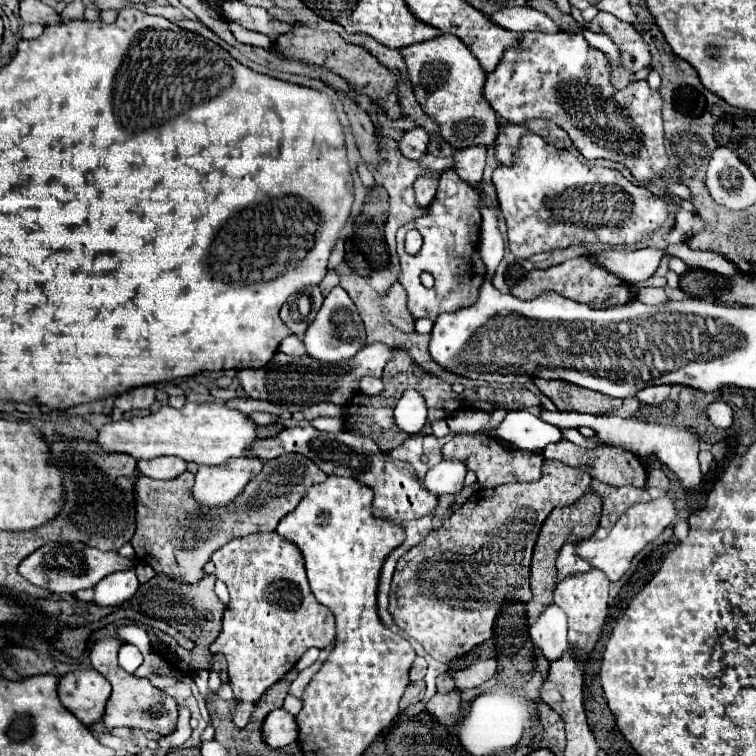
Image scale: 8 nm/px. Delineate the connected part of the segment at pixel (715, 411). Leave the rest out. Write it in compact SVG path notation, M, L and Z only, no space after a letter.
M721 400L711 402L707 406L707 416L709 416L711 424L715 428L721 428L721 430L725 430L725 428L729 428L733 424L733 410L731 410L731 406L727 402L721 402Z

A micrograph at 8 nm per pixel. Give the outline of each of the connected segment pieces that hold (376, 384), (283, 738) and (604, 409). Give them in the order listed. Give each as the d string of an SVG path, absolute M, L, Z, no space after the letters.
M363 378L359 386L361 386L361 392L365 394L379 394L383 390L383 382L379 378Z
M283 708L273 710L262 726L264 741L273 748L283 748L297 740L297 724L295 718Z
M533 378L533 382L557 406L557 410L565 410L565 412L573 410L573 412L603 416L603 414L611 414L619 410L623 404L623 400L619 398L585 390L585 388L579 388L575 384L567 384L561 380Z

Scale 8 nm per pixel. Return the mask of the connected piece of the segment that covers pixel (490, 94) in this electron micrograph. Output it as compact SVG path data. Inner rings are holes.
M581 32L521 34L519 44L515 48L505 50L499 66L487 74L483 96L503 120L509 120L513 124L521 124L529 118L553 120L559 128L563 128L569 134L573 146L581 152L585 160L605 158L621 162L639 182L663 176L663 170L669 164L663 144L663 118L659 92L651 90L645 80L633 82L623 90L613 90L609 82L609 64L605 54L591 48Z

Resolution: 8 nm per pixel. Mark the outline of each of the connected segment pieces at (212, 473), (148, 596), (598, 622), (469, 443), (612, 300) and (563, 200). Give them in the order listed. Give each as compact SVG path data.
M255 456L229 458L221 466L201 466L195 476L193 496L207 506L225 506L261 468L263 460Z
M155 576L147 584L141 584L137 594L127 602L127 606L131 606L133 610L137 610L137 612L141 612L145 616L151 616L151 618L167 622L169 626L177 628L179 632L183 632L187 638L191 638L195 642L193 650L185 650L179 644L175 644L175 646L163 644L161 654L165 656L169 666L175 668L177 672L211 670L209 646L219 636L221 618L223 618L223 612L225 612L225 604L213 592L213 584L215 584L215 576L205 576L199 584L193 584L193 586L181 586L179 582L173 582L171 578Z
M589 570L585 574L575 574L573 578L565 578L565 582L557 584L555 590L555 604L567 614L569 618L569 644L573 650L573 656L579 664L583 664L601 632L601 626L607 618L607 592L609 592L609 580L605 580L605 574L601 570Z
M461 434L453 436L441 450L445 460L461 460L467 470L475 472L477 484L481 488L495 488L505 482L523 482L523 480L537 480L541 478L541 464L543 456L541 454L529 454L523 450L507 450L503 448L495 438L485 436L485 434Z
M579 256L579 258L567 260L567 262L559 264L559 266L547 268L547 270L531 270L531 272L527 272L527 276L519 284L515 284L511 288L511 292L521 300L535 298L537 294L541 294L545 290L553 290L553 292L557 292L557 294L561 294L561 296L565 296L569 300L589 304L593 308L609 308L609 306L623 304L623 302L631 300L629 286L621 278L607 272L605 268L597 266L593 262L593 258L589 258L589 256Z
M525 134L515 152L515 162L511 166L499 166L493 170L493 184L499 194L499 208L509 230L509 248L515 256L525 258L539 252L551 252L557 248L567 248L571 244L593 244L605 242L611 246L633 244L659 226L667 218L667 202L653 196L645 186L631 184L621 172L607 170L599 166L585 166L567 150L559 150L543 142L537 134Z

